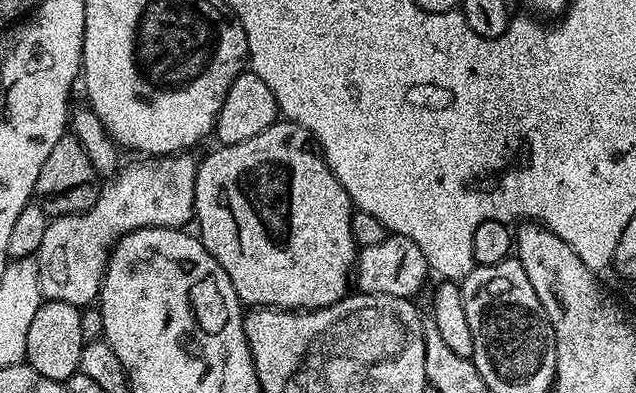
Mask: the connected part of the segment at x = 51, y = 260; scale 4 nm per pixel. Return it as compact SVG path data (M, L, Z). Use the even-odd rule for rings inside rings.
M175 154L161 158L146 158L143 164L130 164L119 167L105 185L99 187L98 196L90 209L72 213L70 216L56 216L47 223L40 250L36 254L38 261L38 285L47 300L59 300L79 306L90 306L99 299L102 276L106 272L106 260L114 249L114 244L124 234L141 228L181 228L195 219L194 191L199 161L190 154Z

